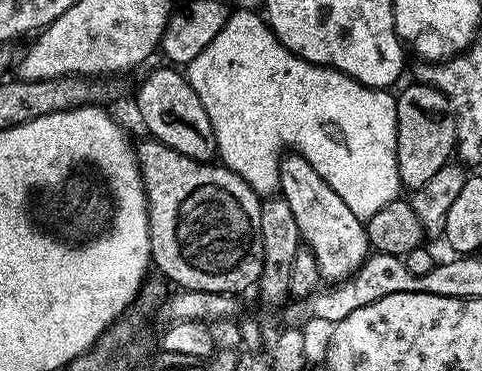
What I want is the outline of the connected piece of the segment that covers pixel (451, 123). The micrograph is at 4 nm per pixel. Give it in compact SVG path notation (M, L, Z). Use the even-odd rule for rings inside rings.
M412 82L406 86L402 92L396 93L397 98L397 161L399 162L399 178L401 179L402 189L408 190L410 193L415 193L419 190L419 186L424 186L430 178L432 178L438 170L443 170L445 164L450 163L451 157L454 155L457 147L457 115L453 113L453 107L444 94L438 88L430 88L429 85L420 82Z

